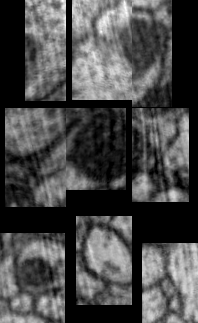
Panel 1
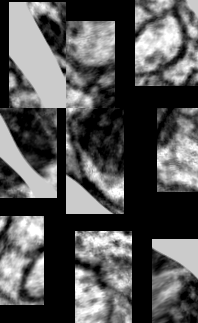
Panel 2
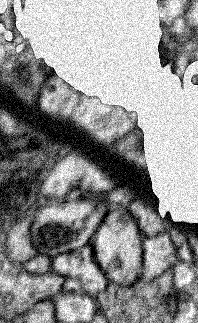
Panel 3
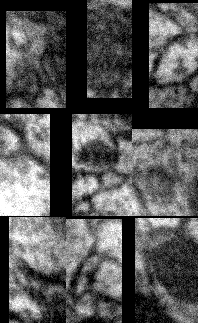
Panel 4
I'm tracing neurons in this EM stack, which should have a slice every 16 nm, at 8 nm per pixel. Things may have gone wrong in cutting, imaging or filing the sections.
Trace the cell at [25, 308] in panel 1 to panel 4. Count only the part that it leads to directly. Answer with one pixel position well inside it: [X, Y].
[110, 180]

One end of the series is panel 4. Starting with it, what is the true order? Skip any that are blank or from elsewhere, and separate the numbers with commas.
4, 3, 2, 1

